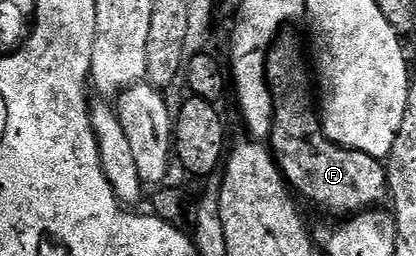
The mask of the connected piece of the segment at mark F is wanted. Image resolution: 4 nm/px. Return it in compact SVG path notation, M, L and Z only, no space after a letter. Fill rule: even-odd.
M285 34L274 39L266 56L266 83L270 85L274 122L268 146L274 161L282 169L282 177L295 195L303 194L308 201L315 202L330 214L353 216L363 210L381 207L382 201L385 203L388 198L383 159L368 156L368 152L337 146L328 140L320 129L307 51L306 54L302 51L302 42L296 35Z

